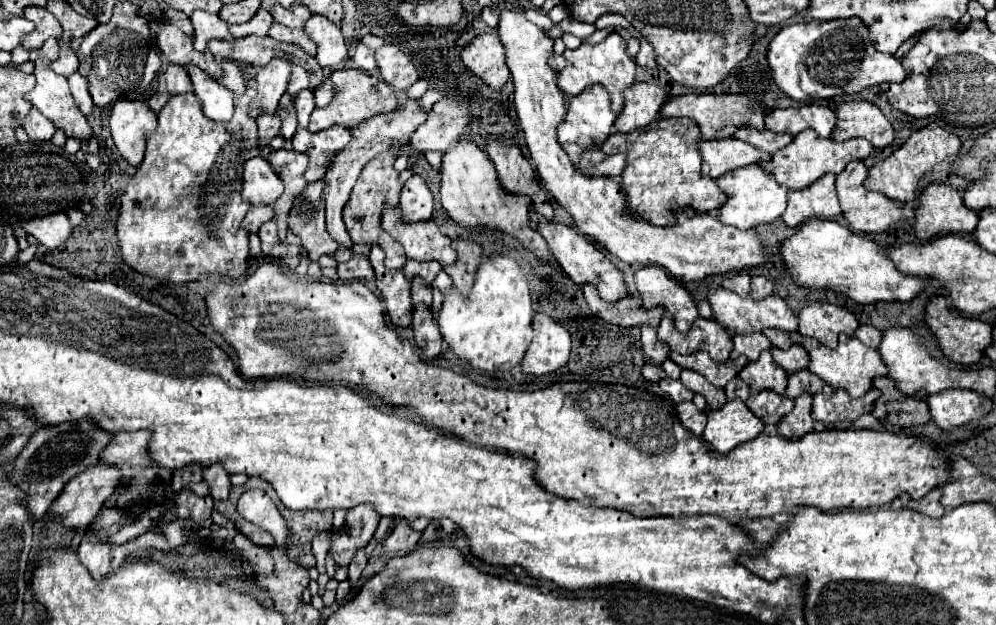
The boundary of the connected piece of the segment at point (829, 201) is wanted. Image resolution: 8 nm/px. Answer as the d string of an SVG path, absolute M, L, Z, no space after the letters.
M823 175L809 187L801 191L789 191L789 203L781 219L789 227L797 227L807 219L833 219L841 215L837 193L835 193L835 175Z

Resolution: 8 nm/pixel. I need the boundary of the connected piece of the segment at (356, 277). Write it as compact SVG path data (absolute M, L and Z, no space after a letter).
M353 255L351 261L339 263L337 271L339 271L339 279L341 281L373 281L375 279L373 267L367 261L367 257Z

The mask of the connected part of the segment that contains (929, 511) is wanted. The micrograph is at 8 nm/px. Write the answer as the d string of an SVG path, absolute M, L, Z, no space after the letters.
M937 487L937 489L933 489L931 493L927 493L927 495L925 495L923 499L919 499L919 501L909 499L909 501L905 503L905 507L915 509L915 511L921 511L923 515L929 515L929 517L941 517L941 515L945 513L945 509L943 509L943 505L939 503L939 499L941 499L941 489Z

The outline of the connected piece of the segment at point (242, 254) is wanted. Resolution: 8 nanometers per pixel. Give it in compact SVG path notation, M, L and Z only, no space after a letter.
M245 69L243 77L247 93L243 97L235 97L237 109L229 123L209 121L201 113L201 105L193 93L171 97L159 111L157 129L147 137L145 159L121 197L117 219L117 237L123 261L137 273L185 285L211 273L237 279L247 271L249 237L243 229L239 229L239 225L249 211L249 203L241 199L241 173L245 165L243 151L257 147L257 123L247 115L247 105L253 99L253 87Z

